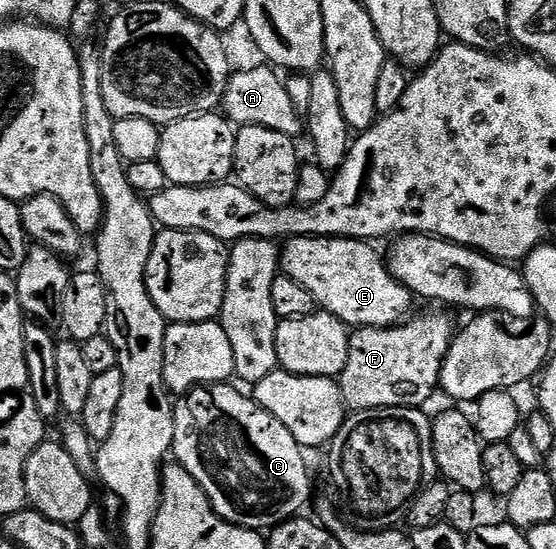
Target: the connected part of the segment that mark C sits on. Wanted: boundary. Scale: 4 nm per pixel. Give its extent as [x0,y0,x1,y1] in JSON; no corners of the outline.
[172,384,309,532]

